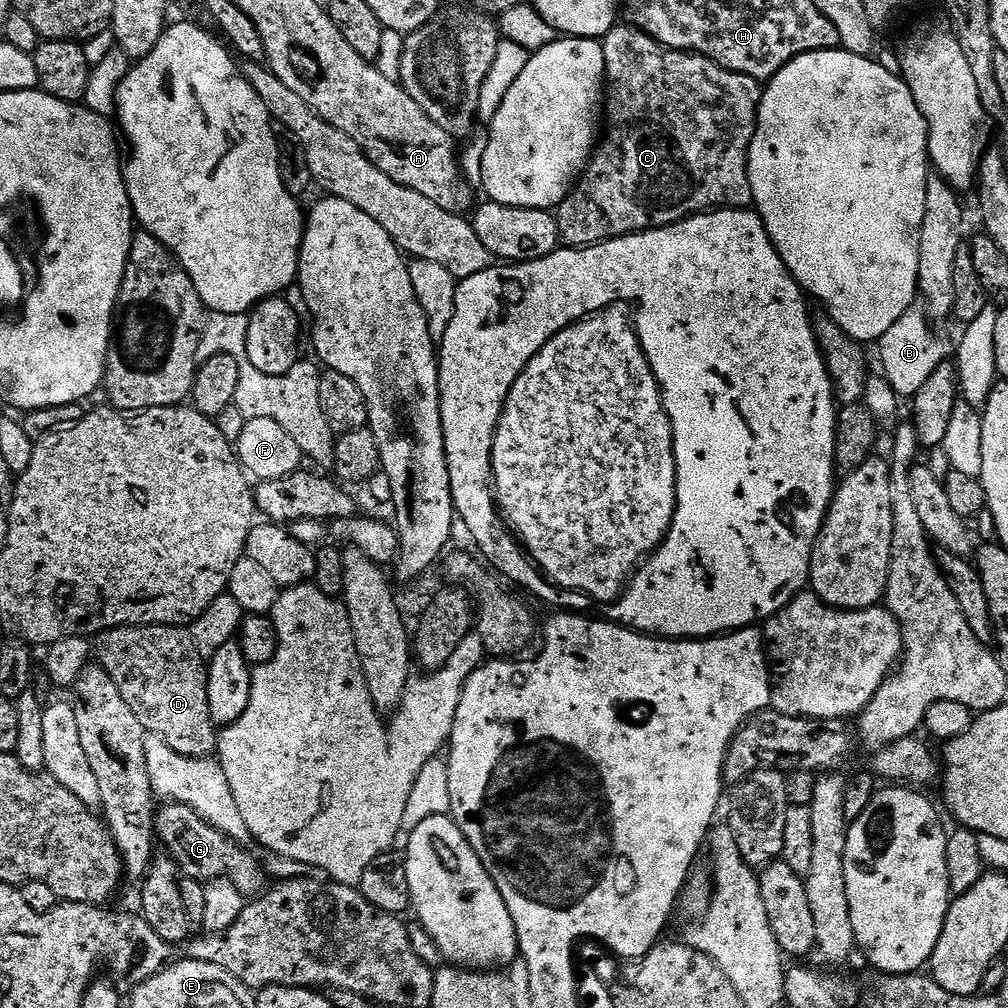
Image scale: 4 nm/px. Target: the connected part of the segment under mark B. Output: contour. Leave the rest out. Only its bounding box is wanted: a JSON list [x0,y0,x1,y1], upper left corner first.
[878,306,949,398]

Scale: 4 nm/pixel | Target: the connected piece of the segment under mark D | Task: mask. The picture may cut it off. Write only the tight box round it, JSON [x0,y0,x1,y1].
[99,624,218,757]

